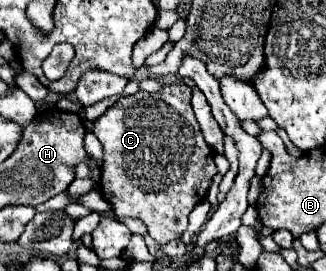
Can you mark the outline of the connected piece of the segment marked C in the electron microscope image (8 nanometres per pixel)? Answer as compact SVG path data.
M171 83L157 93L137 91L135 95L121 97L113 107L93 121L93 133L103 145L99 191L109 201L115 215L141 219L157 243L177 239L187 229L189 213L205 199L211 179L217 173L213 153L201 135L191 107L191 89L185 83Z

